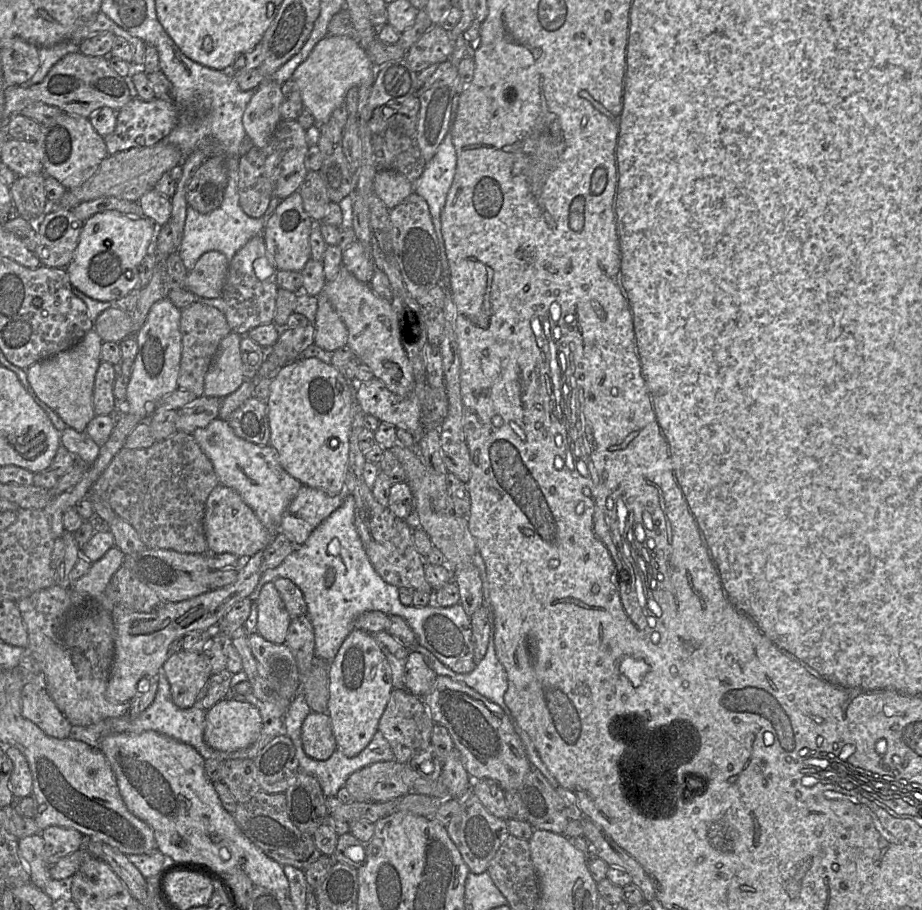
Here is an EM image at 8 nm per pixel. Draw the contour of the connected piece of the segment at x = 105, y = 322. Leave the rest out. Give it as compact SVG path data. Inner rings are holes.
M119 307L105 309L94 321L94 329L101 339L120 343L130 336L132 315Z

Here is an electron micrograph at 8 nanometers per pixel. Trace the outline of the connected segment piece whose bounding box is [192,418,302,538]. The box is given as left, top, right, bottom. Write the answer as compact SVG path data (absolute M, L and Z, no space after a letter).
M216 418L204 428L196 429L192 435L211 461L219 483L239 493L243 501L254 511L272 538L280 533L282 515L302 484L283 469L279 462L277 450L271 445L256 445L245 441L233 432L227 421L219 418Z

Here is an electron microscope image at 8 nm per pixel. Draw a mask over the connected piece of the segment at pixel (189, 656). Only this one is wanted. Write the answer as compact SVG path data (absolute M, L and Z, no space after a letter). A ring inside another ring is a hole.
M180 650L168 656L162 666L172 696L173 703L187 709L198 702L198 695L212 675L206 655Z

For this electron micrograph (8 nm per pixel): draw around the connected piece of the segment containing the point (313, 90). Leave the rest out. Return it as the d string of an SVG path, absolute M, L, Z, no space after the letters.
M326 36L296 68L291 79L297 83L304 108L311 112L316 124L326 124L333 111L345 103L349 89L360 85L372 86L375 77L376 66L357 41L348 36Z

